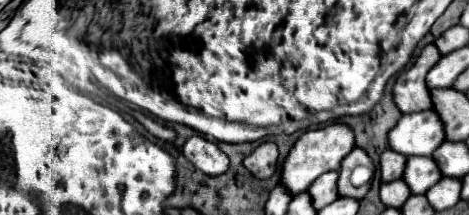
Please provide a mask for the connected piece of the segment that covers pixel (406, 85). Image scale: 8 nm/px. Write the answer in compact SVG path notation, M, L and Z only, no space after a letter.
M428 44L424 46L414 66L398 76L396 86L394 86L394 102L404 114L430 108L432 98L430 98L430 88L426 84L426 74L440 58L442 56L436 44Z

